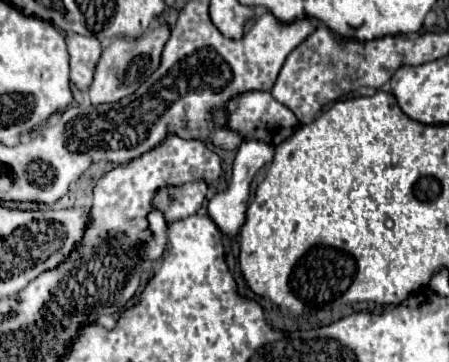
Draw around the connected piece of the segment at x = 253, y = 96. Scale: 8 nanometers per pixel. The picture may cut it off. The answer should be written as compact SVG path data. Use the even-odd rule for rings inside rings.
M245 91L239 93L235 97L231 97L225 105L227 111L227 127L235 133L239 133L243 139L257 139L257 141L265 141L269 145L279 145L285 139L289 139L295 129L301 125L299 119L295 117L295 113L281 105L279 101L275 101L275 97L269 91Z

